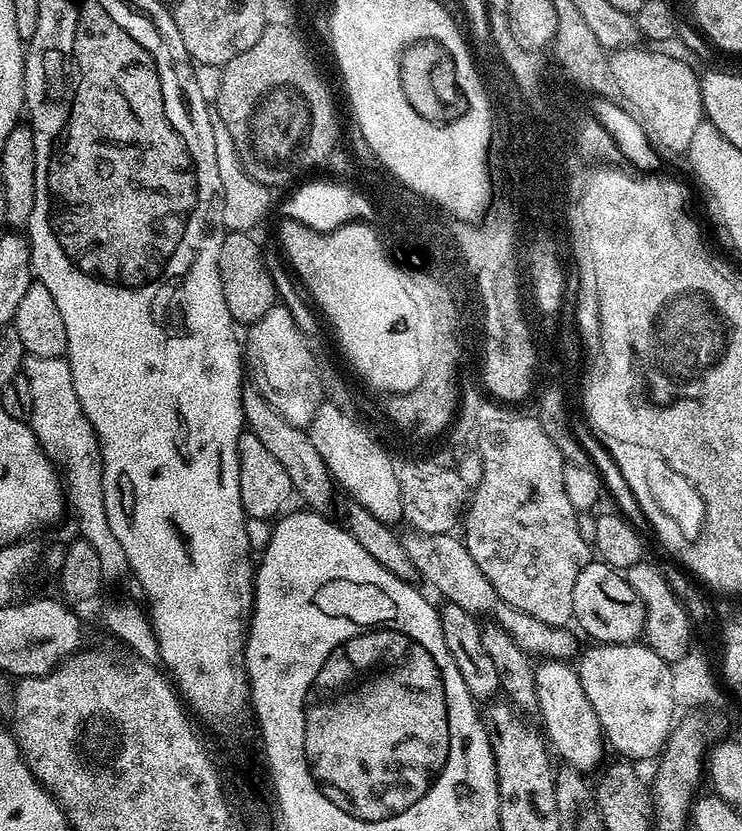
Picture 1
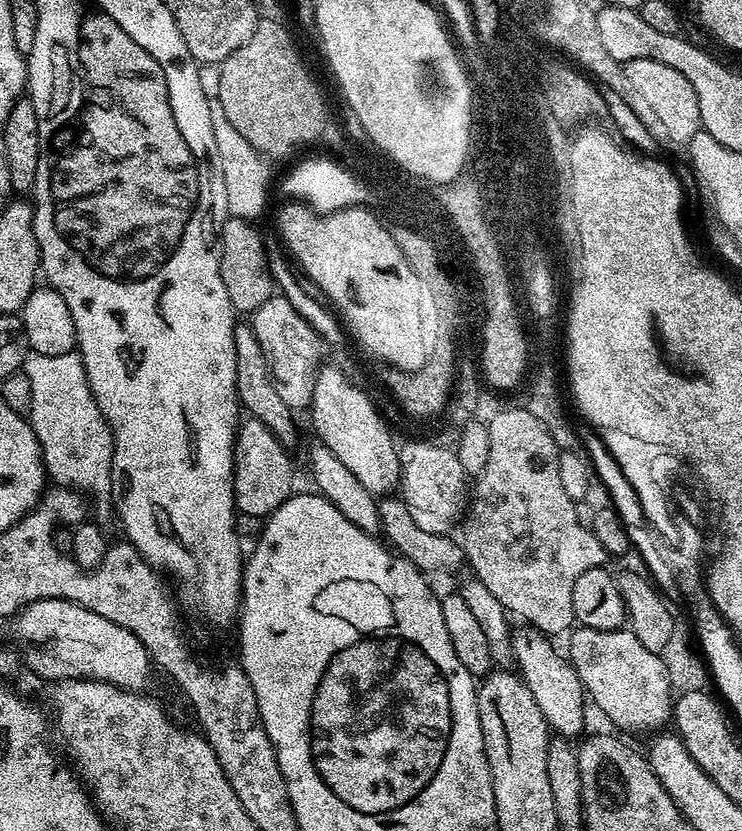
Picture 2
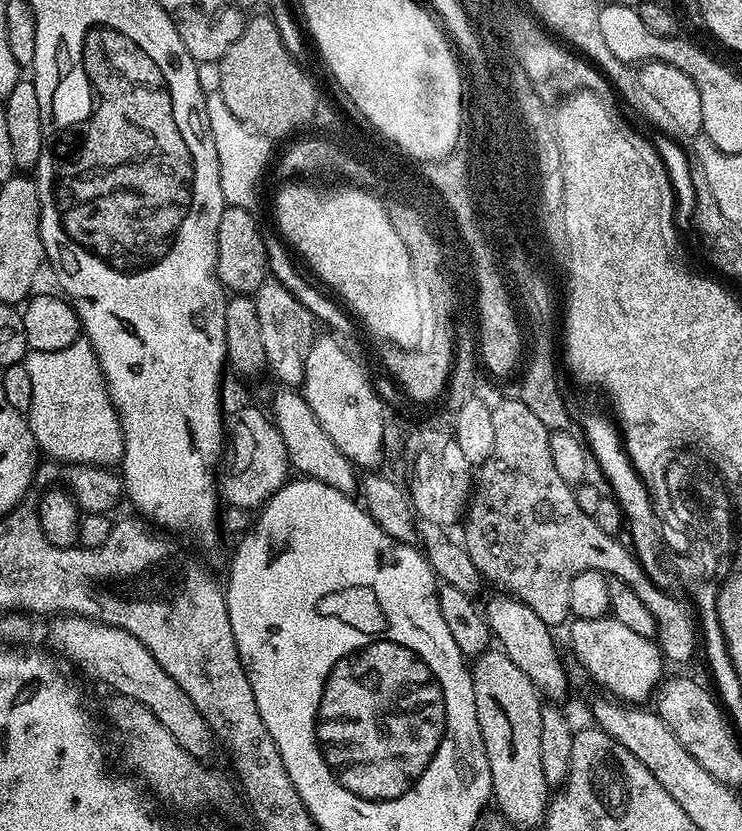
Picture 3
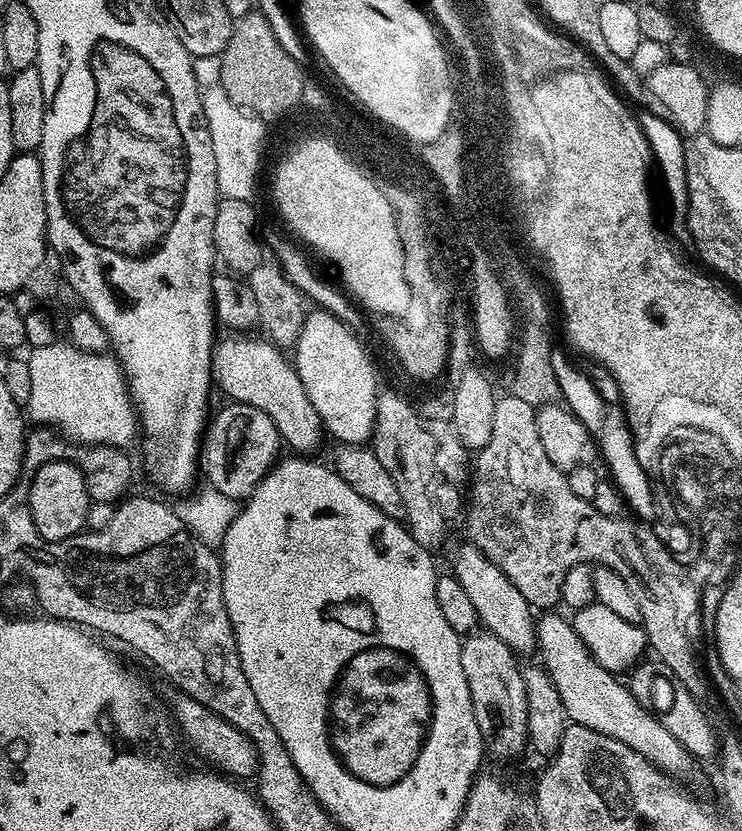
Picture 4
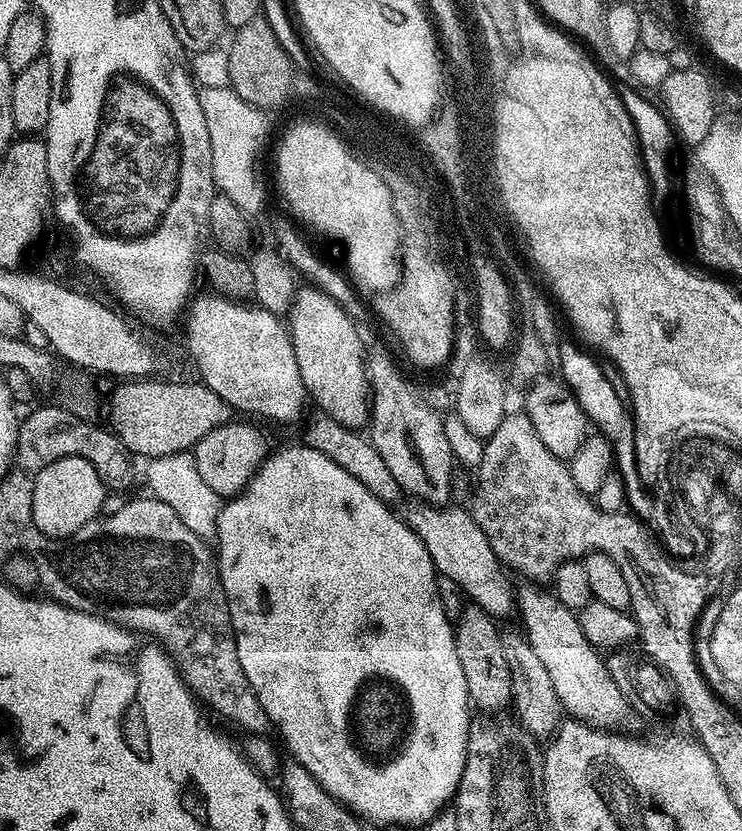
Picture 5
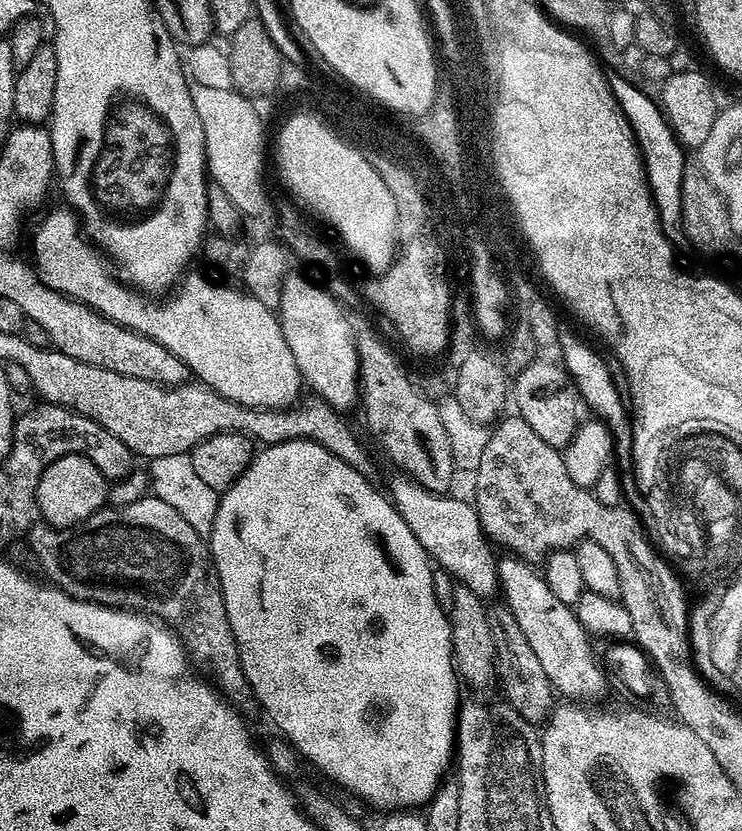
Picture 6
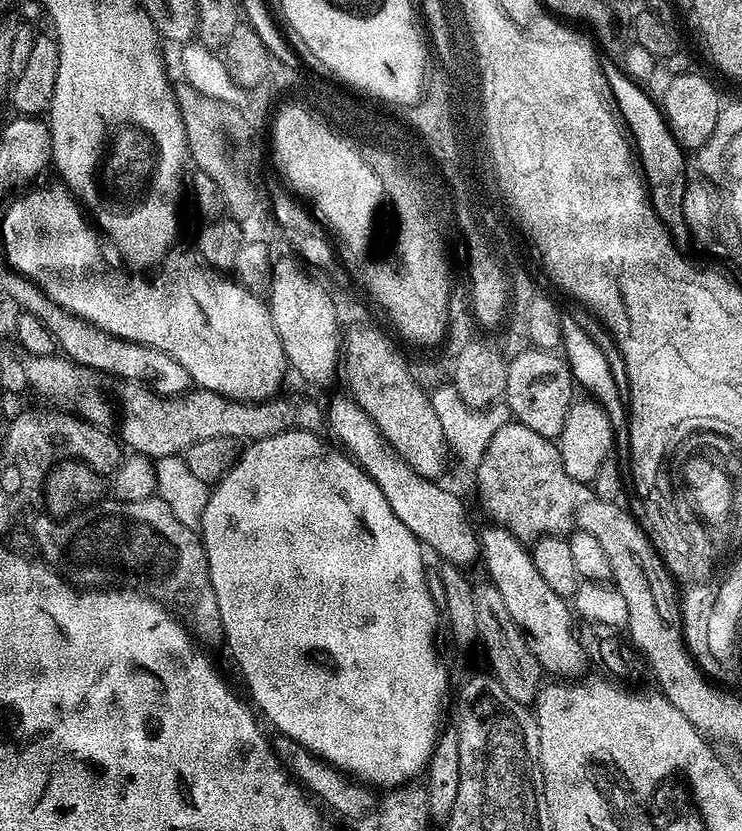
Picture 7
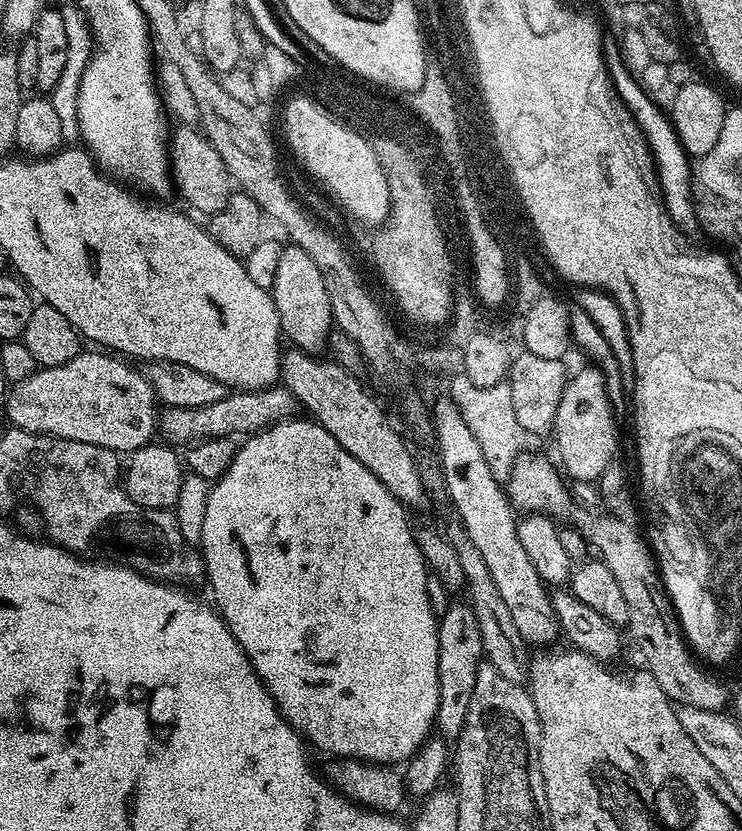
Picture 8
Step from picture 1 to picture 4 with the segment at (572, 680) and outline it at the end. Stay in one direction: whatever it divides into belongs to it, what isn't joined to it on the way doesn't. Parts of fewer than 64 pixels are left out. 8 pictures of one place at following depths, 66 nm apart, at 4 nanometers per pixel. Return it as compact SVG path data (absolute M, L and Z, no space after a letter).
M464 542L452 560L450 572L460 583L462 590L466 590L466 595L470 597L470 603L478 614L480 624L487 632L506 642L508 649L517 654L537 651L537 617L526 602L526 598L518 594L518 586L514 586L514 582L510 582L510 578L506 578L506 574L502 574L502 570L498 570L494 562L490 562L471 542Z

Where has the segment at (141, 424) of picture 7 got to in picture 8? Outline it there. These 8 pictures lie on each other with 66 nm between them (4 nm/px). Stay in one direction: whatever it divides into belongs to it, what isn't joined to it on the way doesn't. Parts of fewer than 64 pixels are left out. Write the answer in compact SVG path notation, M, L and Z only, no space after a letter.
M273 386L263 388L260 392L233 391L222 402L210 402L210 406L197 408L169 408L163 409L158 420L158 432L165 441L173 445L191 445L193 442L209 440L215 436L231 436L244 438L269 428L272 424L279 424L285 418L296 418L301 415L302 405L289 388Z

